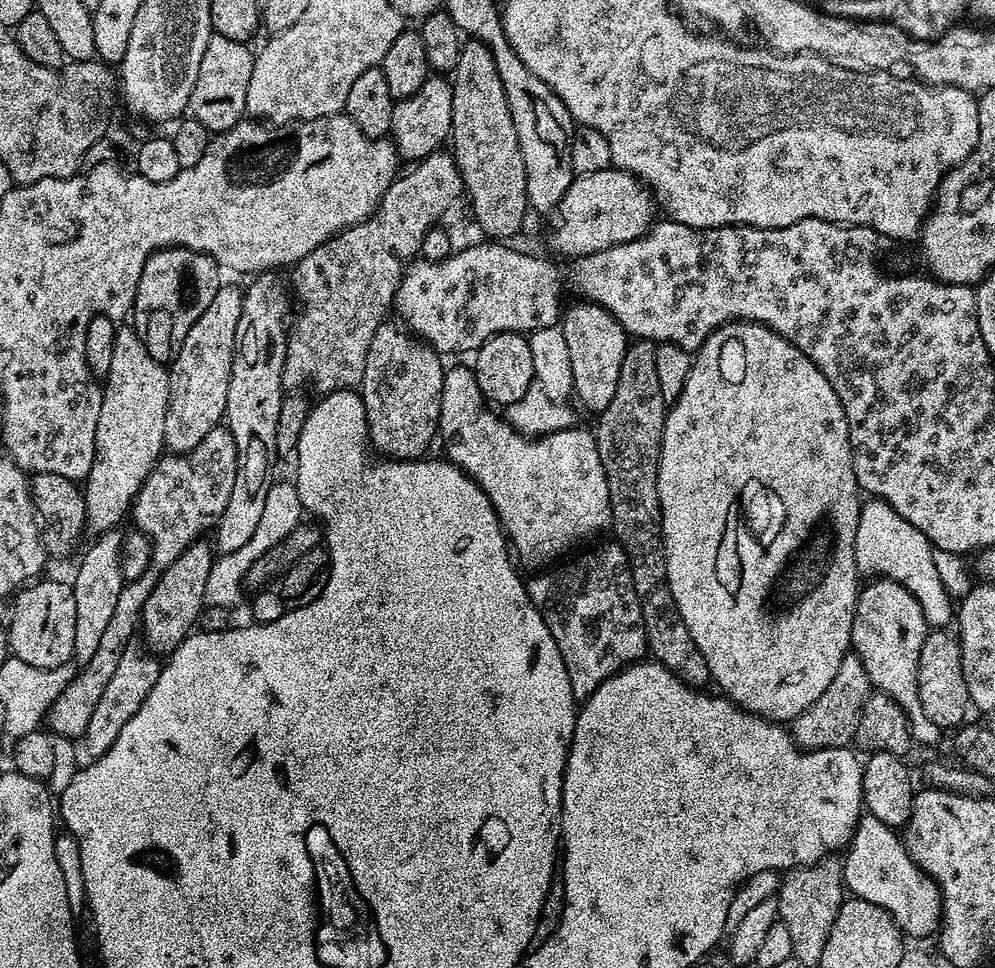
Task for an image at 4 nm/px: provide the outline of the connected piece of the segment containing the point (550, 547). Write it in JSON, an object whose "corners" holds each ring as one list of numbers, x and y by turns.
{"corners":[[449,367,442,382,442,410,438,433,439,439,444,439,443,455,451,463,457,464,488,495,519,563,551,565,559,561,559,556,570,551,579,540,584,540,611,525,610,490,606,482,606,470,598,454,598,446,592,438,560,440,564,438,523,436,503,415,495,416,491,410,493,411,478,386,475,371,471,367]]}

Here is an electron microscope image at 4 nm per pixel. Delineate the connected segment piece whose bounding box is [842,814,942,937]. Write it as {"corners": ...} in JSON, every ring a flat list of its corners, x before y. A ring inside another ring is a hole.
{"corners":[[861,815,843,853,842,867,845,889,855,899,885,908,901,932,909,937,928,936,939,929,942,923,940,887,910,858,903,839,893,829,878,822,878,818]]}

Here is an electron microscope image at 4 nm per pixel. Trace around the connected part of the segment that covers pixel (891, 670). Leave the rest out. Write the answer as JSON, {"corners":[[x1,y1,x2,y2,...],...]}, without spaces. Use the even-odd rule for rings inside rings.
{"corners":[[872,578,866,584,856,593,851,651,862,662,869,685,894,698,904,712,913,741,917,745,936,744,942,736,942,729,926,718,922,702,918,702,918,654,930,628,922,608,914,594,896,581]]}

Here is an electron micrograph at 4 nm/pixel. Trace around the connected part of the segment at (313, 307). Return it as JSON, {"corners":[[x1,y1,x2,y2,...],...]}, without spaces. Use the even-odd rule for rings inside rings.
{"corners":[[437,150,431,152,423,160,419,161,408,173,401,175,395,182,386,190,386,194,380,200,380,204,376,207,376,211,372,215,365,218,360,224,355,224,349,228,344,228,335,236,329,238,326,242,322,242,322,246,318,246,314,250,310,250,310,254,306,254,306,258,302,258,291,269,292,280,290,279,291,287,294,289,294,296,300,299,300,304,304,309,300,312,300,317,295,317,294,323,291,325,288,333,288,353,286,354,286,362,284,363,284,373,282,374,282,382,285,389,300,390,305,386,304,383,309,380,314,387,317,388,317,393,327,394,329,392,337,392,340,388,355,389,362,382,362,374,366,374,366,353,370,351,370,341,374,338,374,330,378,330,380,324,385,323,389,319,390,313,394,308,396,299,396,291,400,285,400,280,404,276,406,265,417,259,421,255,420,247,426,234,433,226,441,223,441,216,446,210,450,202,454,202,462,196,464,192,464,183,462,182,462,174,456,165,456,159,452,157,451,151]]}

